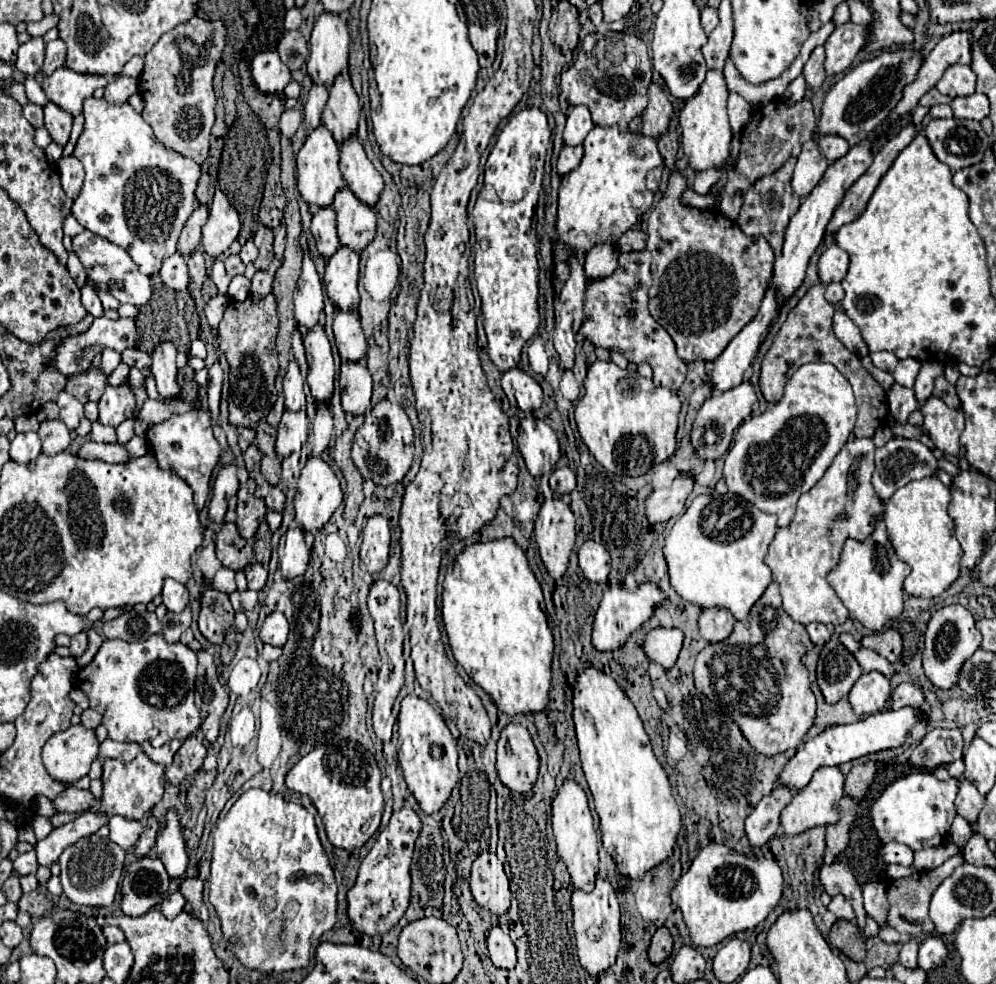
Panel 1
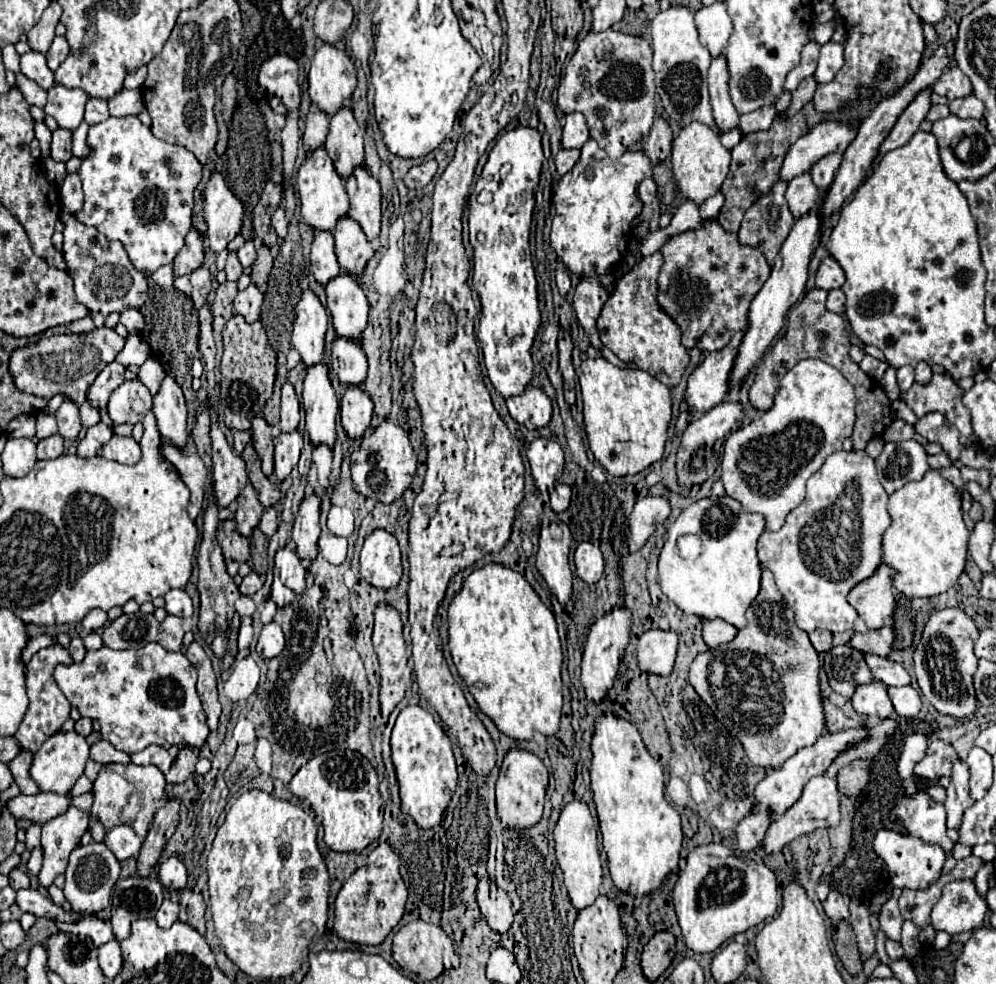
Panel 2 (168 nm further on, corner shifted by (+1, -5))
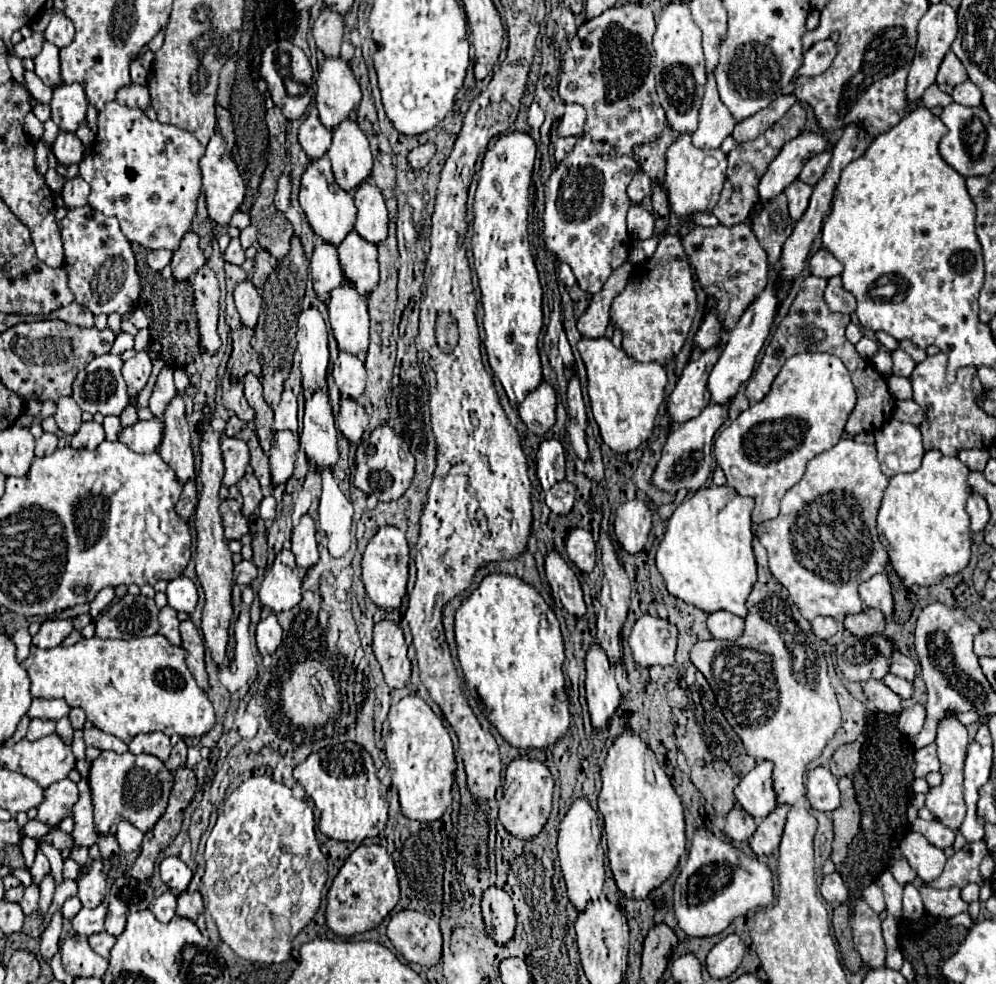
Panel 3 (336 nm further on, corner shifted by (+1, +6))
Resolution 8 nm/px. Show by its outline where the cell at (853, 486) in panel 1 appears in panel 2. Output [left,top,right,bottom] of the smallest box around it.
[757,451,891,633]

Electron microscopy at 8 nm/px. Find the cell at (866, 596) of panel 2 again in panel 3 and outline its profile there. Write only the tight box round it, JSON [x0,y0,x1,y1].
[859,574,893,616]

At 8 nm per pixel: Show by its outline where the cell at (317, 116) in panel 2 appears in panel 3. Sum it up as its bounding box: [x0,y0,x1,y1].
[299,108,331,160]

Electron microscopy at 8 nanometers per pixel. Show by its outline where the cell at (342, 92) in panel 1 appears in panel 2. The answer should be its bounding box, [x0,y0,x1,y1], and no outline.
[325,107,363,179]

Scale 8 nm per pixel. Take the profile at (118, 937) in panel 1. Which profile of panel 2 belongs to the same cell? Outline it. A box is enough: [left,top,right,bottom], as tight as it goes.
[55,915,113,947]

